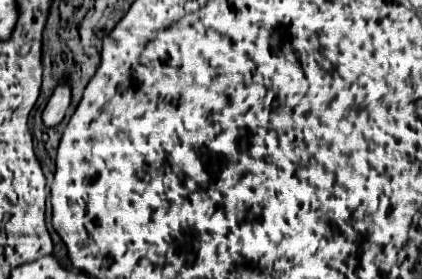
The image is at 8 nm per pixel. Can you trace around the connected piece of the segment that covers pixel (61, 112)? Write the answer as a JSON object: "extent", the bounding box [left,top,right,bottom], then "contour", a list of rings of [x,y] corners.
{"extent":[43,78,71,128],"contour":[[[65,78],[63,82],[59,82],[55,86],[55,90],[53,90],[53,94],[51,94],[51,98],[43,110],[45,126],[49,126],[49,128],[57,126],[63,120],[69,104],[71,104],[71,86],[69,86],[69,80]]]}

